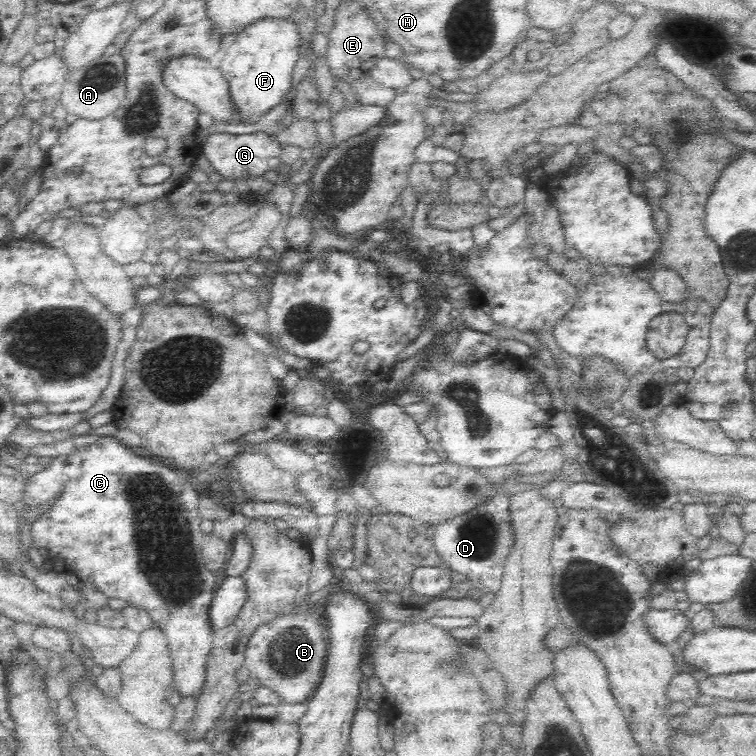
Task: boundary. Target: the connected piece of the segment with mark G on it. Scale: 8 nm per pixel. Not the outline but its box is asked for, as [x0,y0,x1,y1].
[201,132,283,179]

